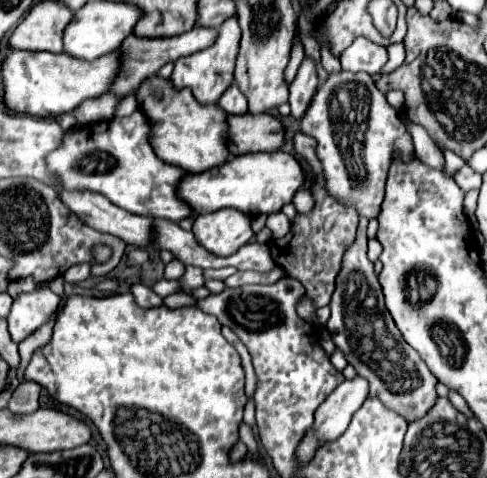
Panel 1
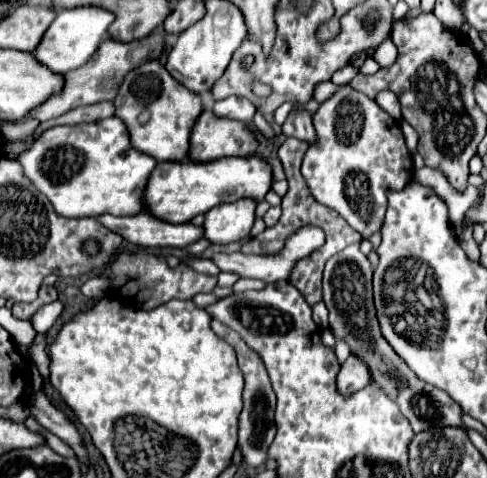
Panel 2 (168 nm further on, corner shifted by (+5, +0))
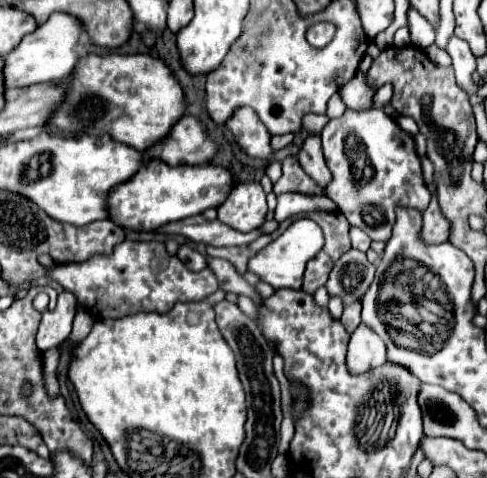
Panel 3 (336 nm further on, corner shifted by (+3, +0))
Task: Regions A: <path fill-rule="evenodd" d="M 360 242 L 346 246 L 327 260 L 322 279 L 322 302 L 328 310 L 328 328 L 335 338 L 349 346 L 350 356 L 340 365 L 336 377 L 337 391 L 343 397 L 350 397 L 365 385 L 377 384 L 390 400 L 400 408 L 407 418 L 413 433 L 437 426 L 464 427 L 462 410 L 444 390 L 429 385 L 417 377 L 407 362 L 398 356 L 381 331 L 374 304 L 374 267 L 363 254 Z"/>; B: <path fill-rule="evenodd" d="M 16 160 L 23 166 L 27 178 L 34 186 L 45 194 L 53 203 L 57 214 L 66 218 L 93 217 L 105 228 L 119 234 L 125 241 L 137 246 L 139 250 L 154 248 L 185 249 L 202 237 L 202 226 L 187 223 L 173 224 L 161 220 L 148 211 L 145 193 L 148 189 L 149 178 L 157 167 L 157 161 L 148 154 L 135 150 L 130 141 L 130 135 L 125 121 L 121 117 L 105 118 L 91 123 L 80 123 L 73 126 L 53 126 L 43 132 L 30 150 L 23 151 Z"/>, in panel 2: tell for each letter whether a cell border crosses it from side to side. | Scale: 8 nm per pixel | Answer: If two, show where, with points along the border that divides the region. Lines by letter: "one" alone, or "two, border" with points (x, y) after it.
A: two, border (351, 355), (355, 355), (365, 364), (372, 380)
B: two, border (147, 211), (145, 210), (133, 215), (101, 213), (95, 217)

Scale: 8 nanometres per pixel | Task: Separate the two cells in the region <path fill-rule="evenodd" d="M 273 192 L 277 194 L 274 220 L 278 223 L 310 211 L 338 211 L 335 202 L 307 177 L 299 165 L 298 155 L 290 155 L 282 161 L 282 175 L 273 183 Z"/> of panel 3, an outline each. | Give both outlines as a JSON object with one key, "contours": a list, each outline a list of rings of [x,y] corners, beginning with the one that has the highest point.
{"contours":[[[[290,155],[282,161],[282,175],[277,182],[273,183],[273,192],[277,195],[287,192],[308,195],[324,193],[311,177],[307,177],[299,165],[298,155]]],[[[287,192],[277,195],[277,208],[274,211],[274,220],[281,223],[292,216],[297,217],[302,213],[310,213],[310,211],[333,213],[338,211],[338,207],[325,192],[319,195]]]]}

